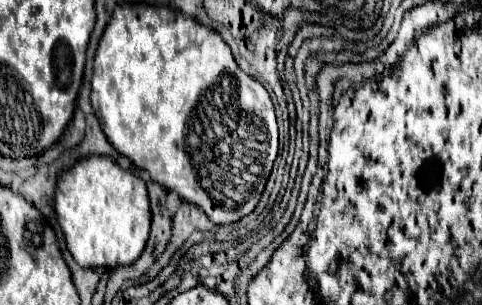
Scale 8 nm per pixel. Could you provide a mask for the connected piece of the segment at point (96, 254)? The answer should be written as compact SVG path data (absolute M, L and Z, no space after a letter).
M88 156L62 170L56 182L54 212L66 246L84 268L116 268L132 264L144 250L150 232L146 184L122 170L108 156Z

